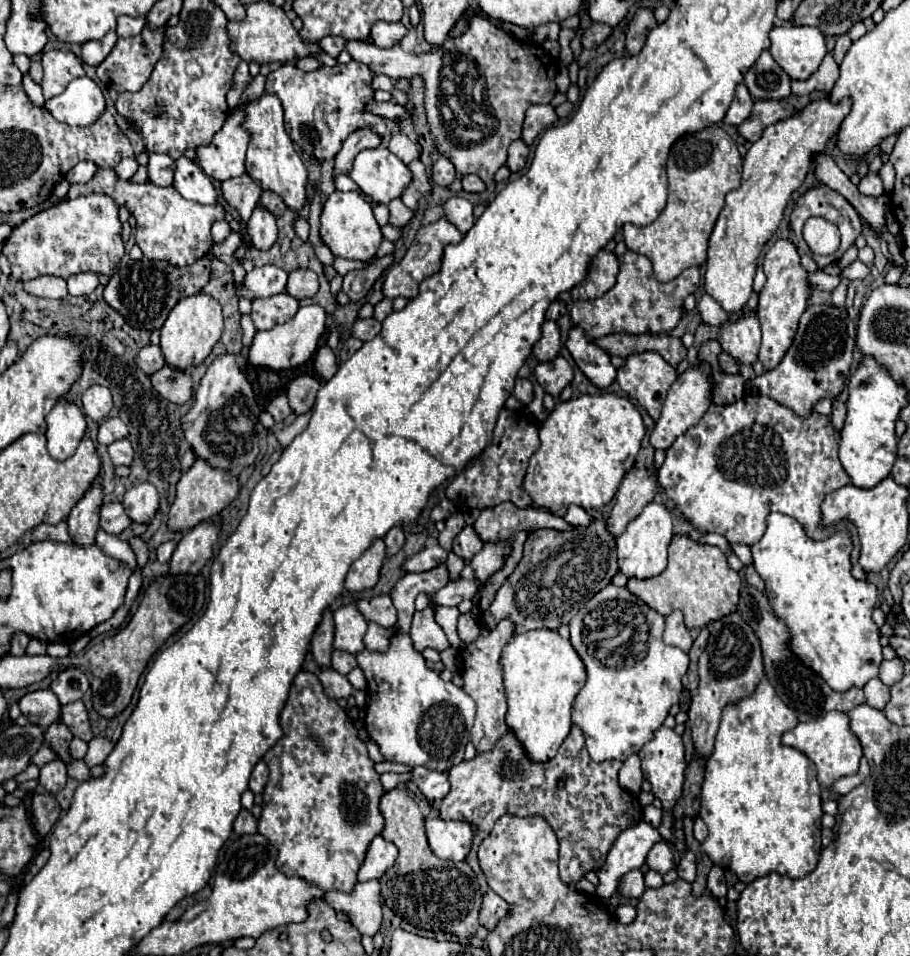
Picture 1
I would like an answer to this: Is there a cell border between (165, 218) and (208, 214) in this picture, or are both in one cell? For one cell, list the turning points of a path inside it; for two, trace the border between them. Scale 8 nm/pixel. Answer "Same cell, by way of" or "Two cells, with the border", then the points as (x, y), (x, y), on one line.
Same cell, by way of (187, 217)

